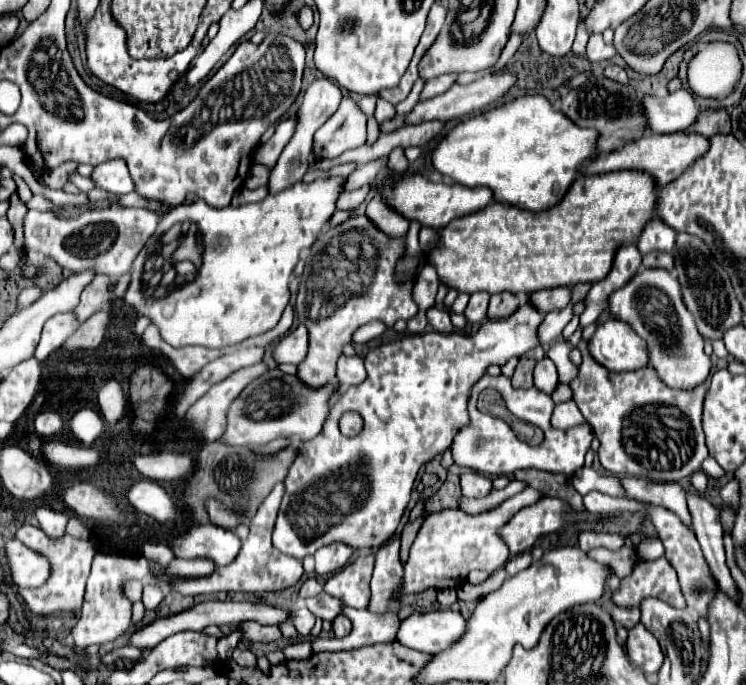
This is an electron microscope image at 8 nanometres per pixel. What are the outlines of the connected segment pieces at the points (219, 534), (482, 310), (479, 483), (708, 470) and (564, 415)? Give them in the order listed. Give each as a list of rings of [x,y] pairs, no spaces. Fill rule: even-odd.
[[[192,525],[170,543],[170,549],[176,559],[210,559],[216,567],[222,567],[238,555],[240,545],[232,531],[214,525]]]
[[[472,293],[472,295],[470,295],[468,307],[466,307],[466,311],[464,311],[464,315],[466,315],[466,319],[468,319],[470,323],[480,323],[480,321],[486,317],[488,299],[490,299],[490,295],[486,295],[486,293]]]
[[[476,471],[460,475],[460,485],[462,485],[462,495],[466,497],[486,497],[492,491],[492,481]]]
[[[704,459],[704,463],[702,463],[702,471],[708,475],[708,477],[714,477],[714,479],[720,479],[720,477],[724,477],[724,473],[726,471],[722,471],[722,467],[714,461],[714,459]]]
[[[564,401],[564,403],[556,405],[554,415],[552,415],[554,427],[568,429],[568,427],[574,427],[574,425],[580,425],[580,423],[584,423],[584,419],[582,419],[582,413],[578,411],[574,401]]]

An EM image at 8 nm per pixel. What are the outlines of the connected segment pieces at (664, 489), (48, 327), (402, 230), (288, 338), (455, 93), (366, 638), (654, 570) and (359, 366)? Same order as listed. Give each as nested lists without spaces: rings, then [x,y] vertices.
[[[626,477],[622,479],[626,495],[638,501],[648,501],[654,505],[662,505],[674,511],[686,527],[692,529],[692,517],[688,509],[688,493],[680,483],[658,483],[640,477]]]
[[[72,313],[56,314],[48,319],[42,329],[34,357],[40,362],[45,361],[79,326],[80,323],[76,321],[76,317]]]
[[[372,199],[366,205],[366,217],[378,227],[378,231],[382,231],[390,239],[406,237],[406,233],[408,233],[410,223],[406,223],[406,219],[402,219],[400,215],[386,211],[386,207],[382,207],[382,203],[378,203],[378,199]]]
[[[298,325],[296,331],[290,331],[288,335],[284,335],[276,347],[274,347],[274,361],[276,363],[302,363],[302,359],[306,357],[306,327],[304,325]]]
[[[500,71],[500,73],[490,73],[490,75],[484,75],[480,79],[476,79],[474,83],[468,83],[468,85],[452,85],[446,93],[438,95],[438,97],[432,97],[432,99],[426,99],[426,101],[418,101],[416,107],[406,113],[406,115],[396,115],[384,123],[380,123],[380,133],[394,133],[406,125],[418,125],[418,123],[424,123],[424,121],[448,121],[448,119],[462,119],[466,115],[472,115],[476,111],[482,111],[482,109],[488,109],[496,99],[500,99],[512,85],[514,85],[516,77],[506,73],[506,71]]]
[[[342,607],[344,613],[348,613],[352,621],[352,633],[338,639],[317,637],[312,641],[312,653],[322,651],[350,650],[352,647],[362,647],[362,645],[372,645],[372,643],[384,643],[394,639],[394,631],[398,629],[398,615],[374,615],[370,611],[356,611],[352,607]]]
[[[666,557],[634,563],[632,573],[620,581],[616,591],[612,591],[612,603],[616,607],[640,607],[640,603],[648,597],[666,601],[680,609],[688,607],[680,591],[678,577],[674,575],[674,567],[666,561]]]
[[[352,345],[351,347],[346,346],[343,349],[343,354],[344,355],[340,355],[338,365],[336,365],[336,379],[338,379],[338,383],[342,383],[342,387],[358,385],[358,383],[362,381],[362,377],[366,375],[364,359],[359,355],[348,357],[349,354],[355,354],[355,350]]]

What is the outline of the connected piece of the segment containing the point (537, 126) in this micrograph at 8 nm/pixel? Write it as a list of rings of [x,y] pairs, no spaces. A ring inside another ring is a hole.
[[[524,95],[506,101],[504,105],[492,107],[476,117],[460,121],[432,151],[432,165],[438,173],[450,177],[454,183],[464,187],[488,187],[492,199],[504,205],[514,205],[526,211],[540,211],[552,207],[556,199],[570,187],[578,169],[590,161],[596,153],[596,131],[574,125],[566,115],[554,111],[546,97]]]

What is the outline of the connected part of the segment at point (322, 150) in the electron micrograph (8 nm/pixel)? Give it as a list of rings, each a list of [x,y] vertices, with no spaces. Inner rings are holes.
[[[344,97],[338,111],[314,135],[314,161],[334,159],[364,143],[366,117],[350,97]]]

